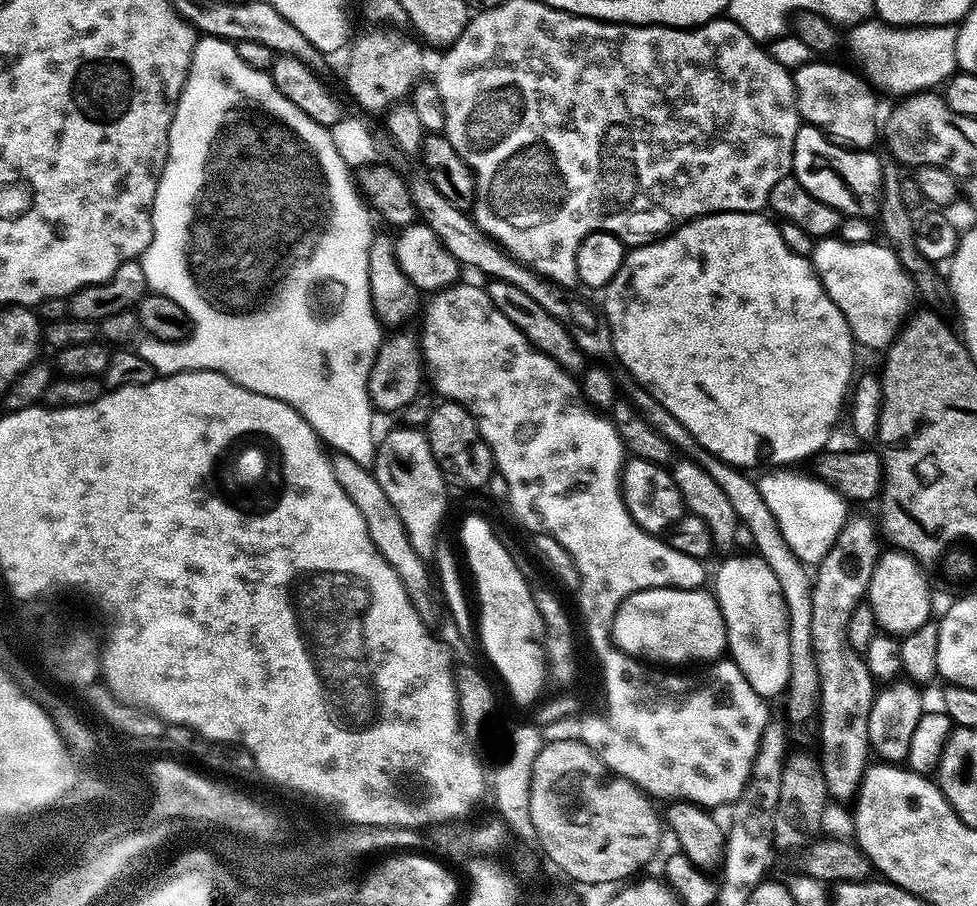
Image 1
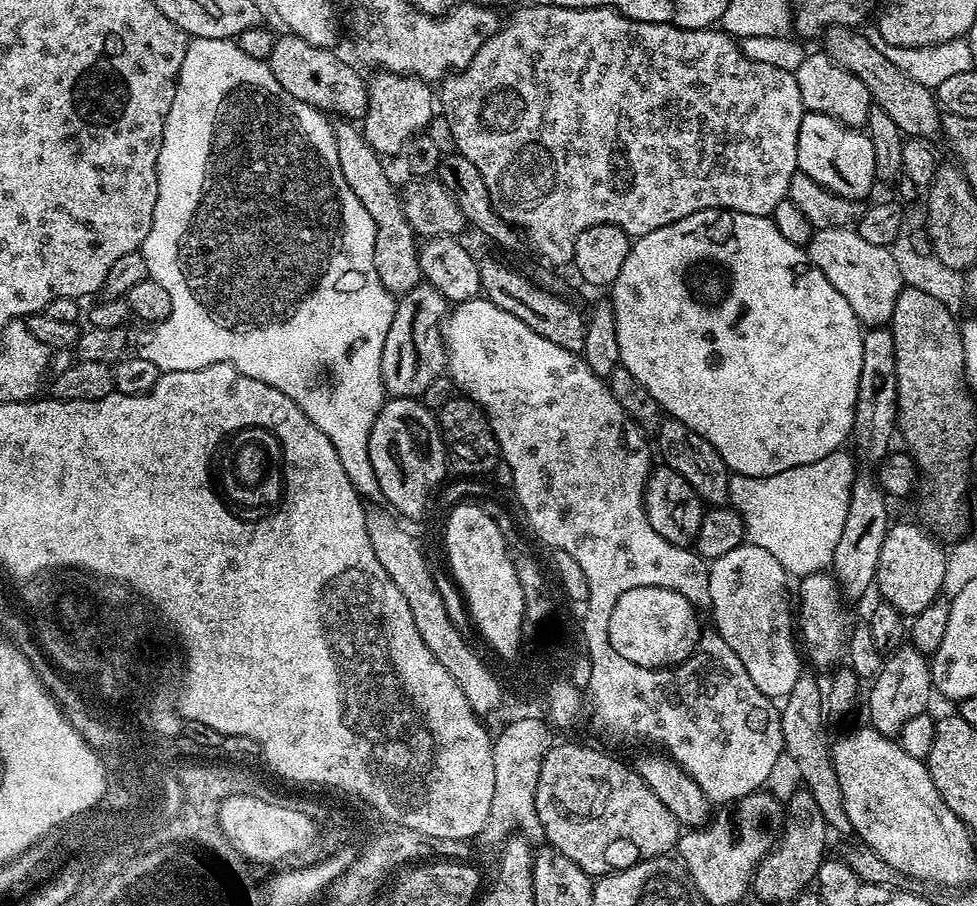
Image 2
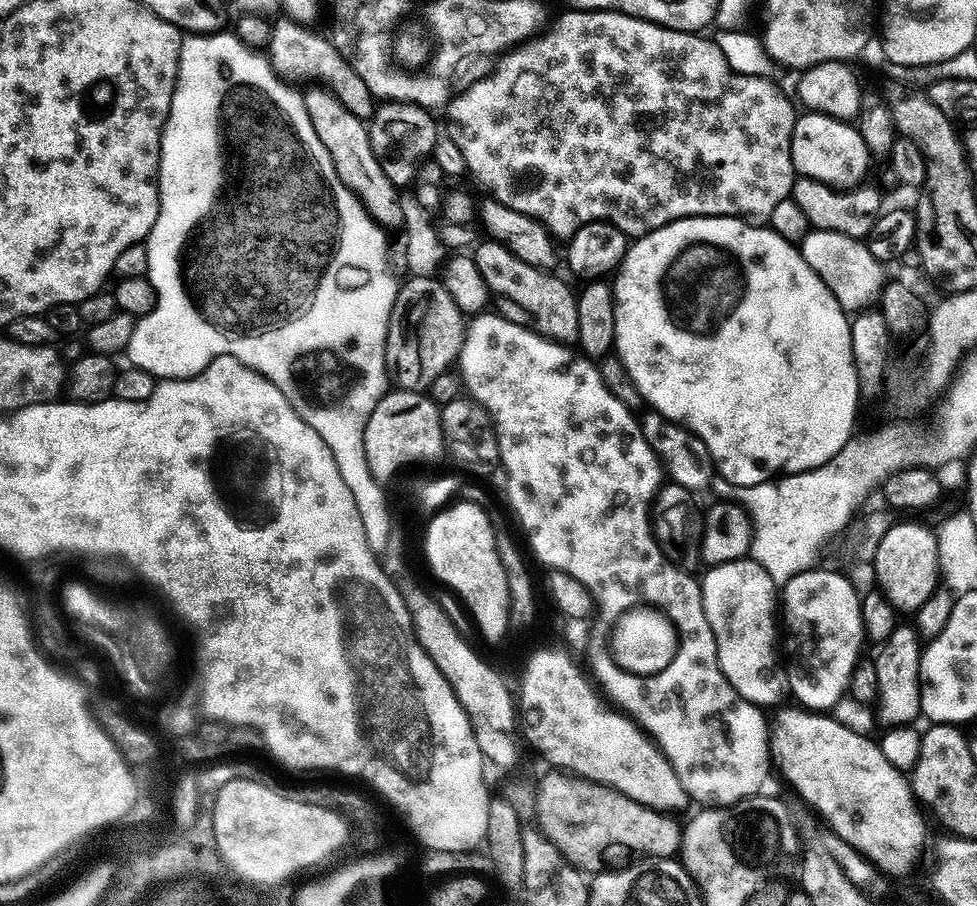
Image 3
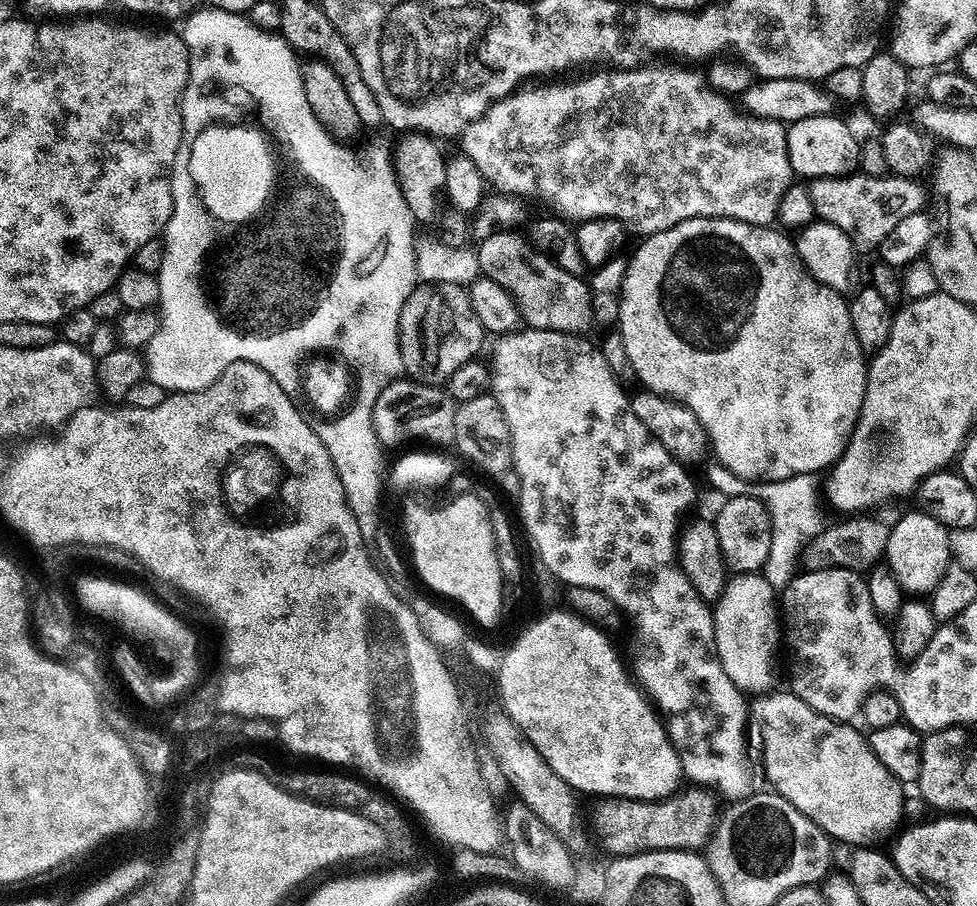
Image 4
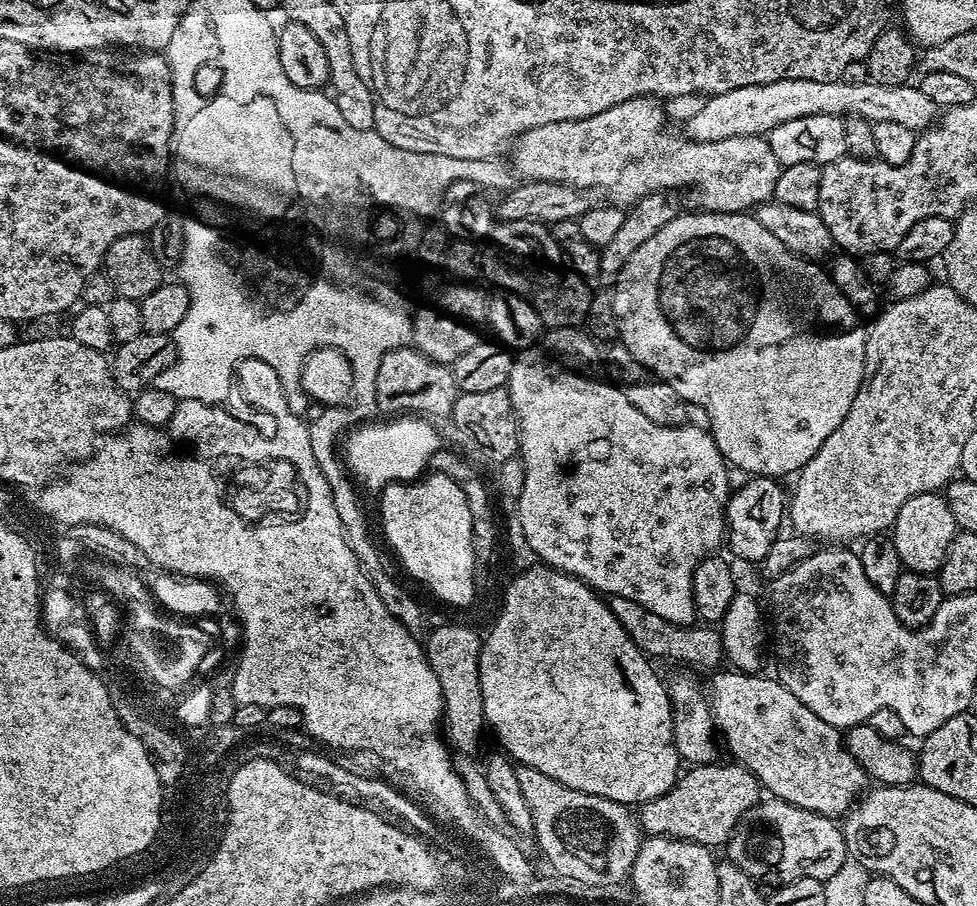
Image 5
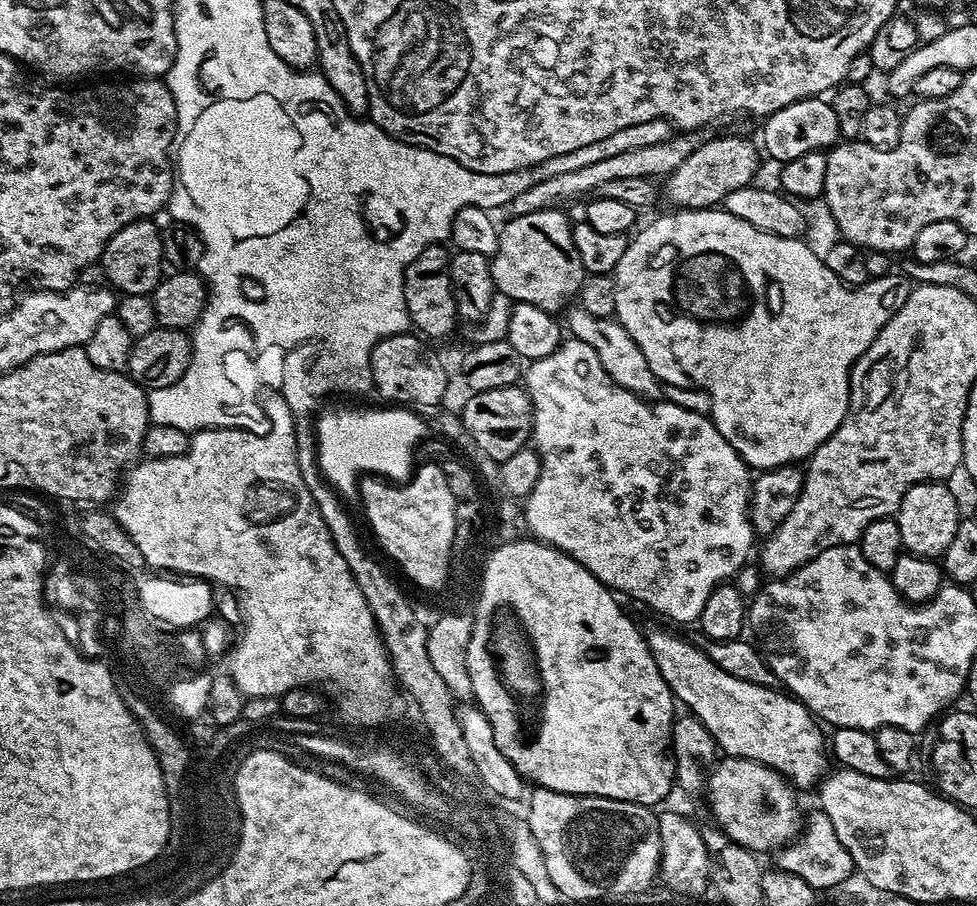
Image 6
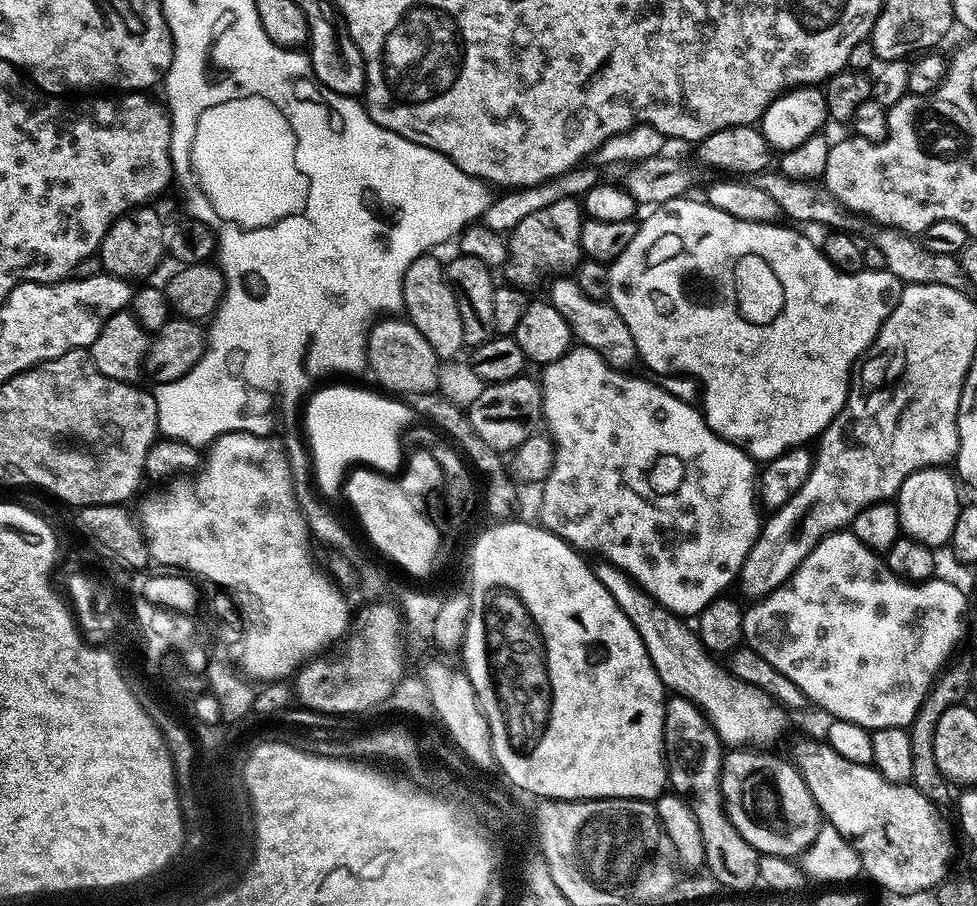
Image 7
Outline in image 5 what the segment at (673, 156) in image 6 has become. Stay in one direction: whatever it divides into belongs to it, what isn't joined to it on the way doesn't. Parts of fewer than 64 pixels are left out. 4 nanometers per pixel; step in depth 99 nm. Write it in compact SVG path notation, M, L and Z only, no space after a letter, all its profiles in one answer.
M779 79L762 86L744 86L705 99L702 111L684 125L685 135L695 143L725 141L734 137L766 136L778 126L815 114L862 117L871 123L895 122L917 134L932 127L939 108L914 84L886 87L868 81L851 86L843 80Z

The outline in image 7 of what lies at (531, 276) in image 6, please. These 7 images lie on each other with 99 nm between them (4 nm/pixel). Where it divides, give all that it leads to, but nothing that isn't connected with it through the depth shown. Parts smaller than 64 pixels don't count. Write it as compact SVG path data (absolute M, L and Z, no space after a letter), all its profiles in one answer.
M573 197L558 198L558 202L550 202L550 206L542 206L542 210L534 210L534 214L522 218L522 222L518 222L518 226L513 228L507 237L510 263L507 265L506 271L513 276L509 277L513 281L524 282L520 280L528 280L531 276L540 276L543 272L556 272L552 274L571 273L582 259L580 231L585 219L581 201Z

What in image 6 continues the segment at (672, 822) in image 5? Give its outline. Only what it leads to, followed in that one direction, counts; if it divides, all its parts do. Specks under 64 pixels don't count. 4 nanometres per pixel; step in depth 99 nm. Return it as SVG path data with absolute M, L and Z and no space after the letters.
M724 756L708 774L706 797L708 808L712 811L711 819L716 827L722 829L734 842L738 842L751 852L763 854L773 848L779 850L785 844L792 843L802 831L802 812L796 801L797 789L780 772L775 772L770 766L762 762L754 762L750 758Z

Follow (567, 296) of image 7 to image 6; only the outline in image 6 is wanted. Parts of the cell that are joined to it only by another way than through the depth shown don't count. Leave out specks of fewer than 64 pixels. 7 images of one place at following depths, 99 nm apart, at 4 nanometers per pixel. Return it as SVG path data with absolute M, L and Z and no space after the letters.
M579 306L569 307L566 312L567 316L567 331L569 328L572 331L569 333L575 339L586 342L594 350L594 354L598 354L598 362L602 366L602 370L606 370L606 374L610 374L610 378L615 384L649 402L661 399L660 379L650 370L650 362L646 362L646 354L642 354L642 350L638 350L638 342L634 342L634 338L630 338L630 334L626 334L626 330L620 325L619 320L611 316L596 318L594 314L588 314Z

